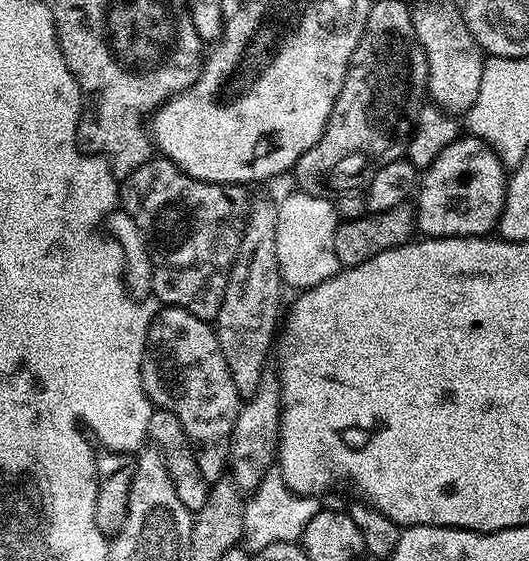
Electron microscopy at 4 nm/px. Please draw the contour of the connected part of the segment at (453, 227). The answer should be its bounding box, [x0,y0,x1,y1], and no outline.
[416,135,506,239]

